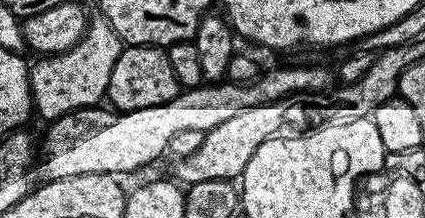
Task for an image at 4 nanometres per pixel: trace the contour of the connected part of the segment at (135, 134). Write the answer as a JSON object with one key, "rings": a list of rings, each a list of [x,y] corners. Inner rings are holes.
{"rings":[[[277,67],[266,75],[265,72],[258,74],[253,83],[221,81],[216,85],[191,87],[182,90],[171,101],[151,109],[104,111],[104,106],[98,105],[66,111],[63,117],[52,120],[46,126],[49,128],[45,131],[45,144],[39,147],[40,154],[41,151],[45,154],[39,159],[40,178],[48,181],[59,177],[79,177],[79,173],[126,177],[132,171],[155,162],[161,154],[165,155],[176,134],[191,129],[210,131],[248,107],[324,91],[330,86],[329,75],[331,79],[331,71],[325,67]]]}

